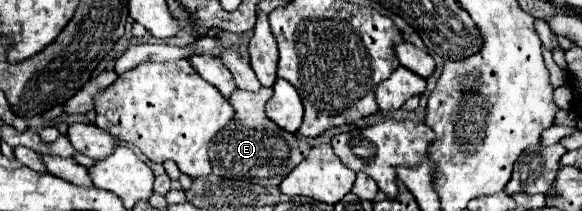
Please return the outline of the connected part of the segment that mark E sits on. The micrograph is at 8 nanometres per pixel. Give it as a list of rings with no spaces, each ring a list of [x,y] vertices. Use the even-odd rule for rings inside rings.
[[[261,88],[259,92],[235,90],[229,102],[235,110],[233,120],[223,130],[219,130],[209,146],[209,160],[213,164],[213,174],[235,180],[251,180],[261,186],[279,186],[285,176],[301,164],[309,154],[309,144],[301,136],[289,134],[275,126],[265,114],[265,102],[273,96],[273,88]]]

